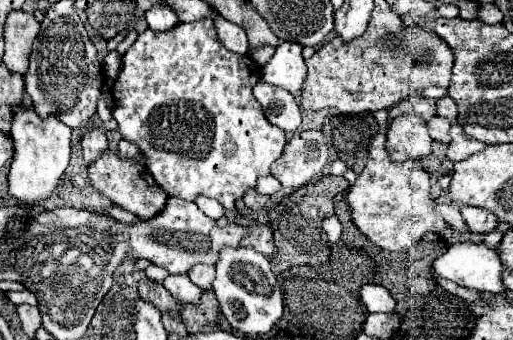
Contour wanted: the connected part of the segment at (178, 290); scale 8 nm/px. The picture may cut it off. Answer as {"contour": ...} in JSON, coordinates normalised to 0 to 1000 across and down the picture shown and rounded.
{"contour":[[[331,806],[316,835],[339,871],[343,888],[351,888],[351,894],[374,894],[374,900],[390,894],[394,853],[382,835],[374,835],[363,806],[351,806],[351,812],[335,812]]]}

